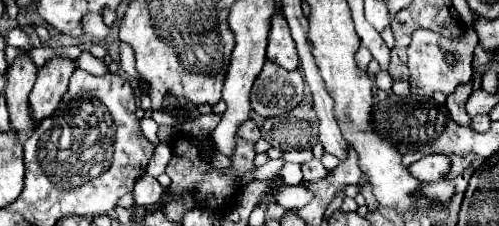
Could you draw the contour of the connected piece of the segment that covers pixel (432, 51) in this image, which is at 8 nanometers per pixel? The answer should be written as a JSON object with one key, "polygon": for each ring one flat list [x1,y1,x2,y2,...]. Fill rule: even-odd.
{"polygon":[[463,25,461,29,461,37,459,39,445,39,443,35,437,35,433,31,425,31,425,29,417,29,411,37,411,45,407,49,409,55,409,85,411,85,411,93,419,95,419,97,431,97,433,93,441,91,445,95,453,93,457,85,469,83,473,77,471,71,471,61,473,61,473,49,477,45,477,33,473,31,473,27],[445,51,453,51,453,55,457,55,457,67,447,67,443,53]]}

